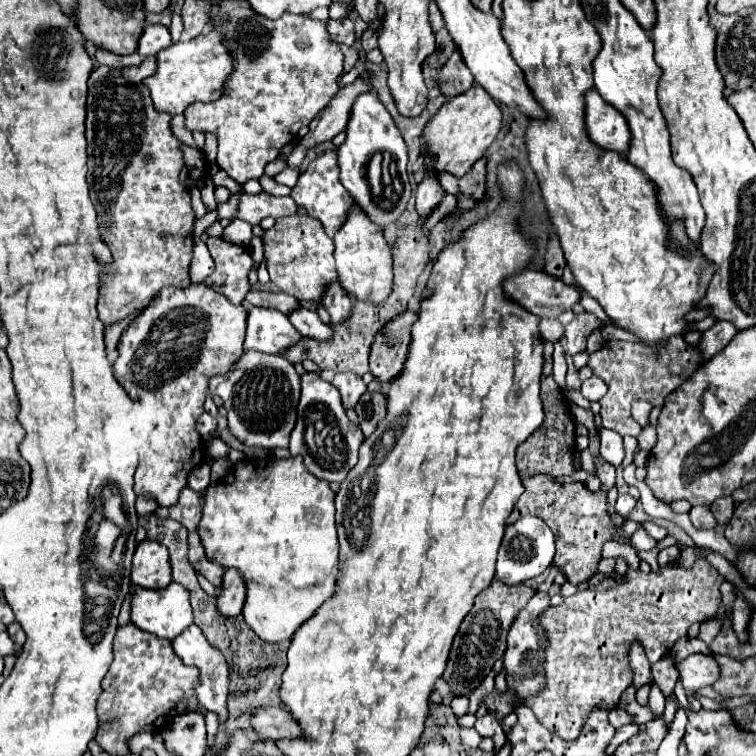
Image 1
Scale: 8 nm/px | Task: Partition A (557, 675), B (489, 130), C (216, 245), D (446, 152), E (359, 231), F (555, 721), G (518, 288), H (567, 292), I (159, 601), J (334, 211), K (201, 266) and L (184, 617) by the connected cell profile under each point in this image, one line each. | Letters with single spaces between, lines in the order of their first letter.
A F
B D
C
E
G H
I L
J
K

